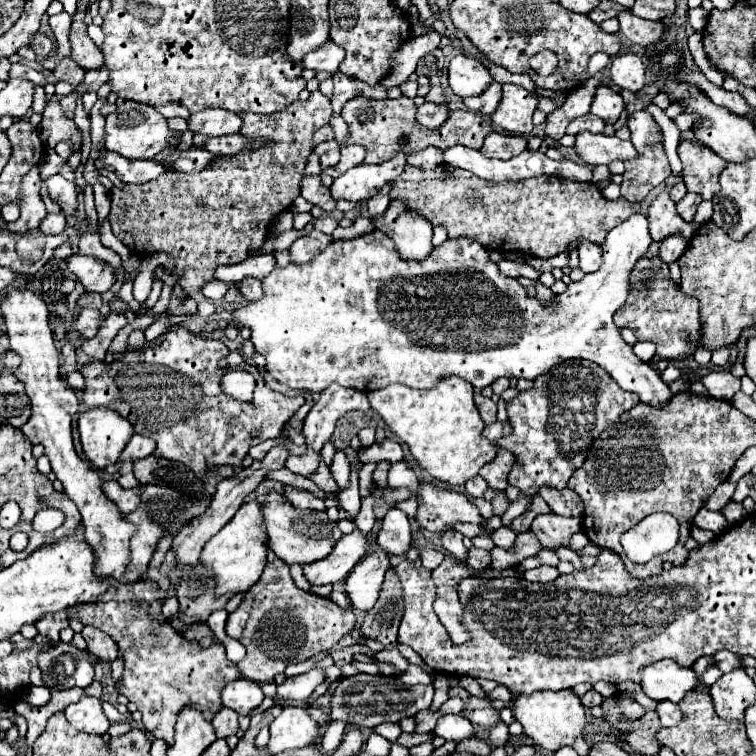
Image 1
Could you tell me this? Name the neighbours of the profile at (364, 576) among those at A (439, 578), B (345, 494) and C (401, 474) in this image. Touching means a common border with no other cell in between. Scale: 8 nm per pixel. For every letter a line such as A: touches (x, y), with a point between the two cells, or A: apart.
A: apart
B: apart
C: apart

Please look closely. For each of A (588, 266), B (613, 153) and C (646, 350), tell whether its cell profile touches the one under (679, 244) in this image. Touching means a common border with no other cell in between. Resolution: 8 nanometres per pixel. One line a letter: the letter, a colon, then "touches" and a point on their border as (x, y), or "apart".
A: apart
B: apart
C: apart

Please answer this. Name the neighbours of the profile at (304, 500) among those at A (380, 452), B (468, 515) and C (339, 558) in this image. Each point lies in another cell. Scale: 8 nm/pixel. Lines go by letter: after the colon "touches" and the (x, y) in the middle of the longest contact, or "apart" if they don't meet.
A: apart
B: apart
C: apart

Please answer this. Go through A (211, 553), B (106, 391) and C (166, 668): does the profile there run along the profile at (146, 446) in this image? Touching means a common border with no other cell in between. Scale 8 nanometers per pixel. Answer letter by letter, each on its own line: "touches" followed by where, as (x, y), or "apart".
A: apart
B: touches (149, 438)
C: apart

